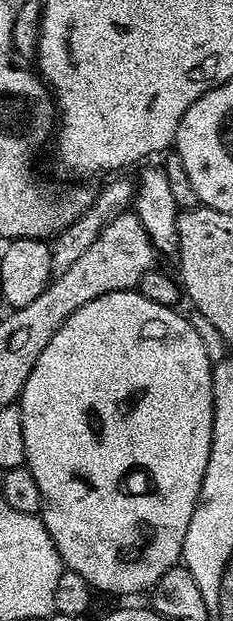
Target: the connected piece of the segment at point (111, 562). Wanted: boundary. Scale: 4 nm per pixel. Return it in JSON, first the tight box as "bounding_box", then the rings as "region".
{"bounding_box":[18,290,214,596],"region":[[[129,290],[126,292],[111,292],[105,296],[94,298],[90,302],[86,302],[86,306],[82,306],[78,310],[74,310],[74,314],[70,314],[70,318],[66,318],[66,322],[58,331],[50,338],[50,342],[46,342],[46,348],[42,350],[42,354],[38,354],[38,362],[34,362],[34,370],[30,370],[30,378],[26,378],[26,386],[20,392],[18,407],[22,414],[22,442],[24,443],[24,464],[30,470],[30,474],[34,474],[34,482],[38,482],[38,490],[42,490],[42,519],[46,530],[50,534],[50,538],[54,542],[54,546],[58,550],[60,559],[64,561],[64,567],[67,571],[82,574],[82,578],[86,578],[86,582],[97,593],[109,592],[112,596],[132,596],[135,592],[151,589],[162,578],[162,574],[166,574],[166,570],[177,567],[181,563],[184,554],[184,543],[186,542],[186,530],[190,526],[190,518],[196,509],[196,501],[200,498],[200,487],[204,481],[206,474],[206,466],[210,458],[210,450],[212,449],[212,423],[214,422],[214,402],[212,401],[212,369],[214,367],[213,357],[208,357],[208,348],[204,345],[204,340],[200,337],[200,332],[187,320],[184,316],[179,316],[175,307],[159,305],[158,302],[152,302],[149,298],[144,297],[138,290]]]}

